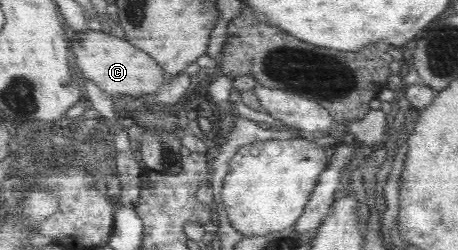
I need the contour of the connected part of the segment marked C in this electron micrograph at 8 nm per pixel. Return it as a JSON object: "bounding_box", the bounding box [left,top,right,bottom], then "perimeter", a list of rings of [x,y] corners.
{"bounding_box":[71,30,166,98],"perimeter":[[[91,30],[71,37],[76,69],[82,77],[94,81],[102,91],[112,96],[121,93],[139,98],[156,92],[160,85],[166,83],[166,73],[159,62],[126,39]]]}

